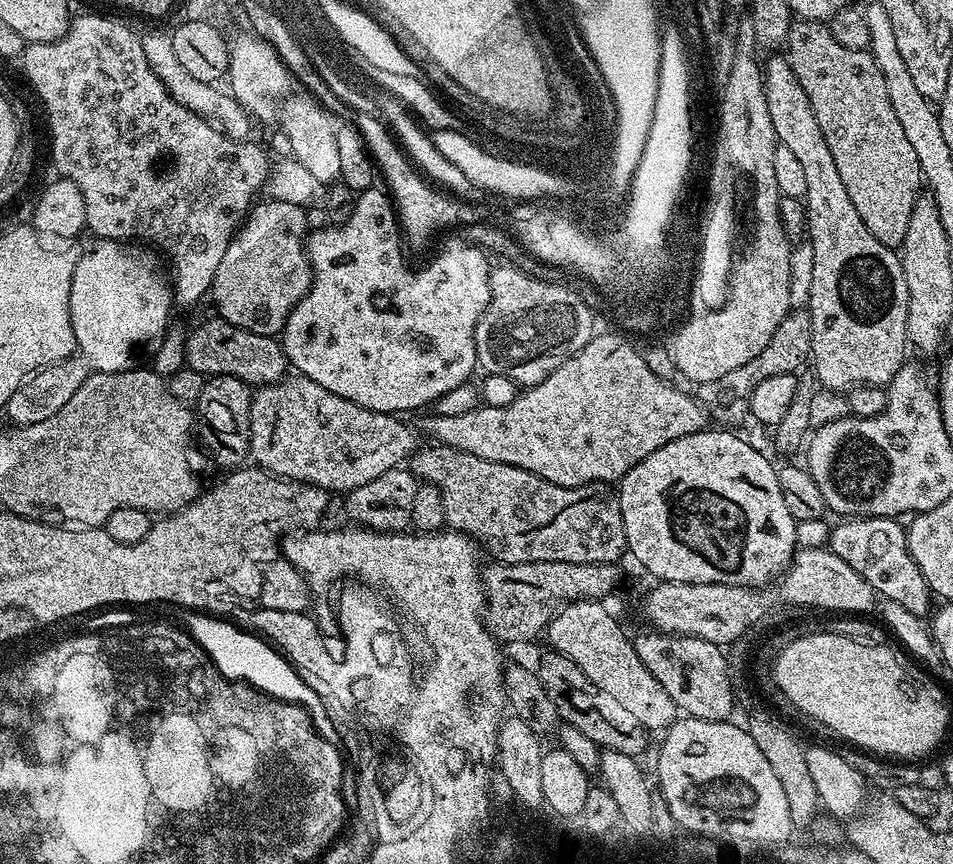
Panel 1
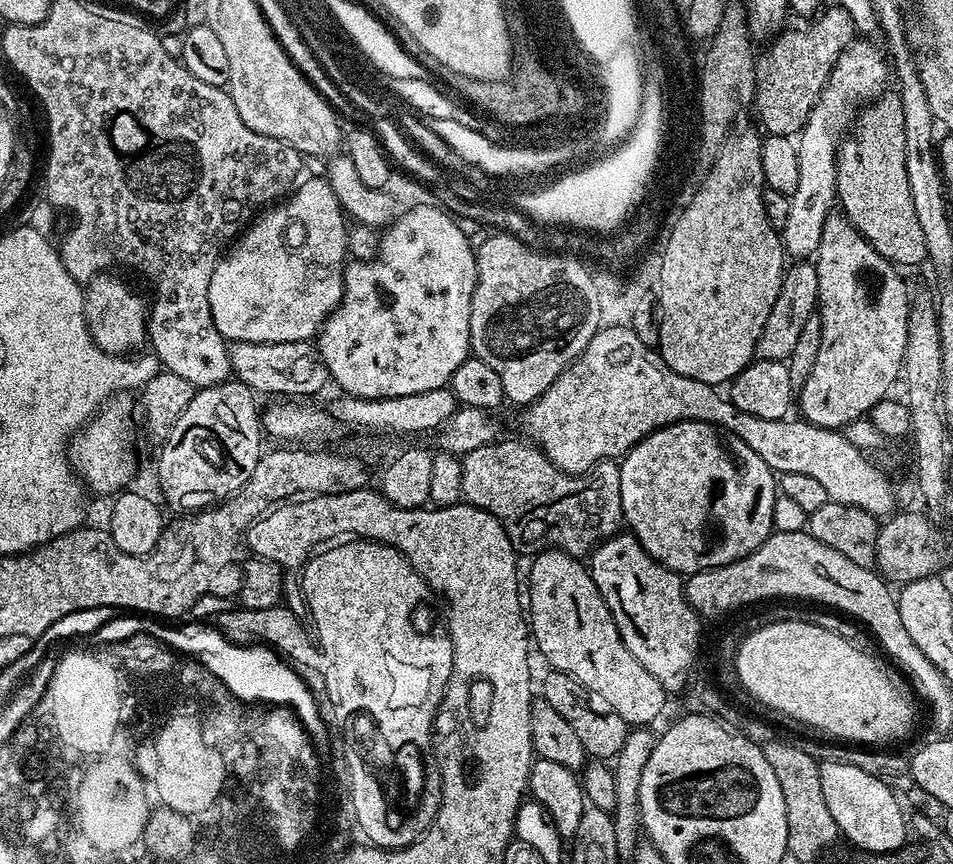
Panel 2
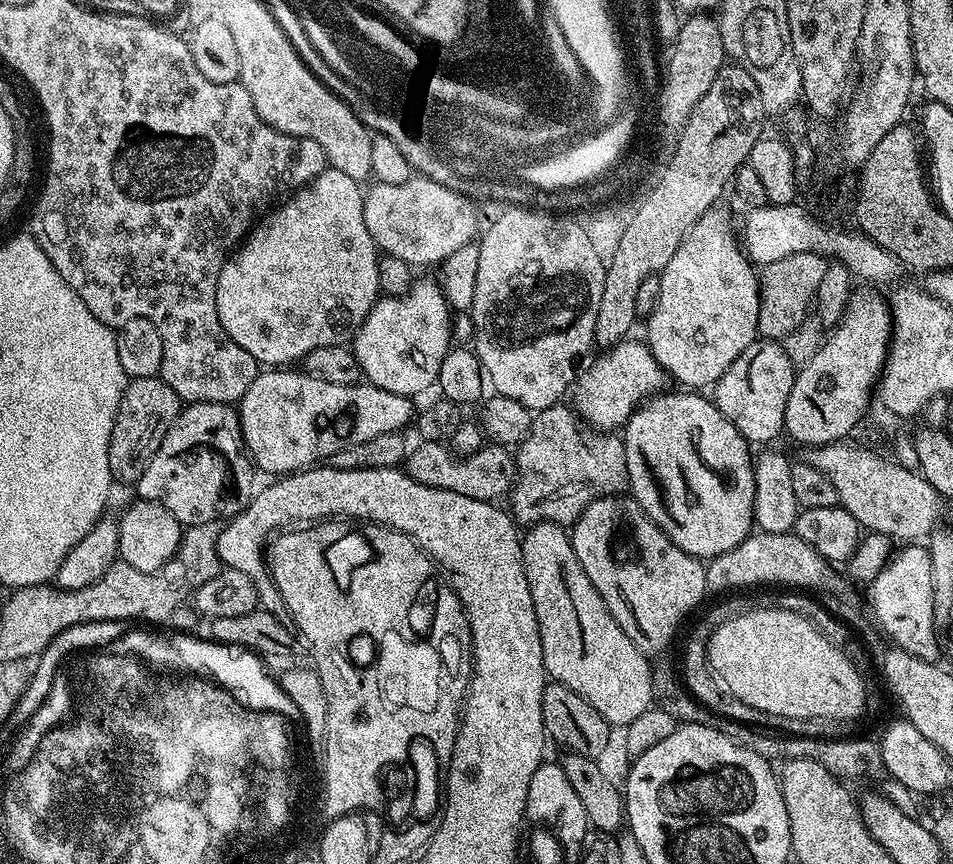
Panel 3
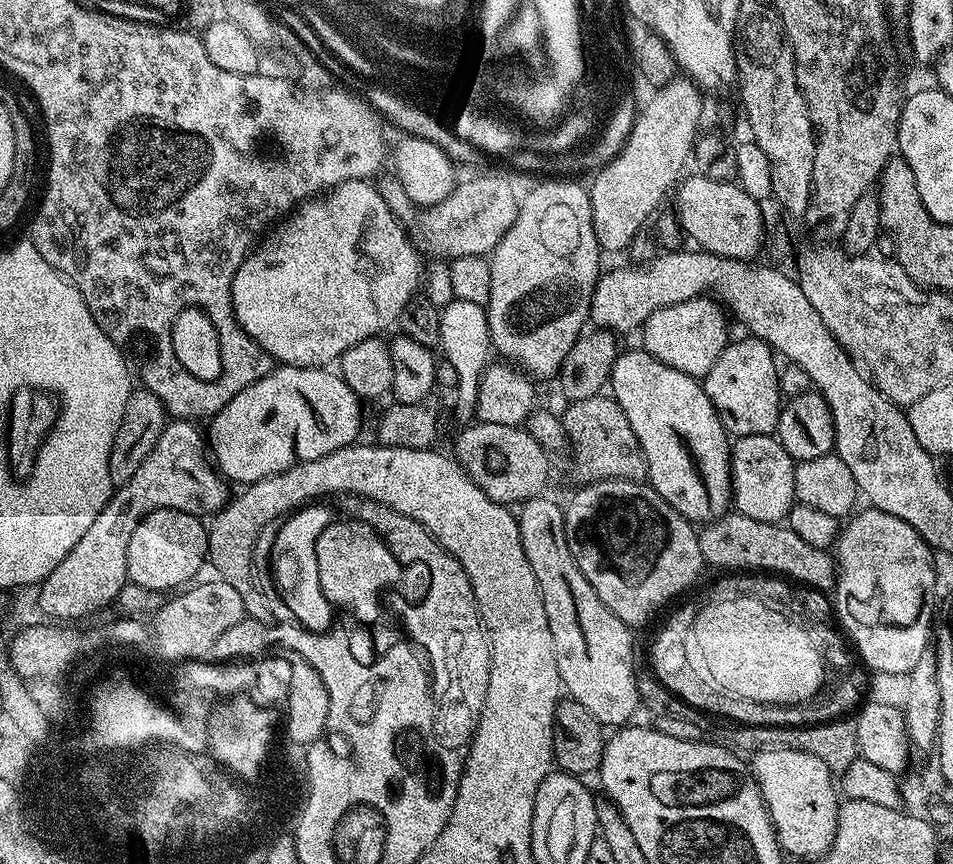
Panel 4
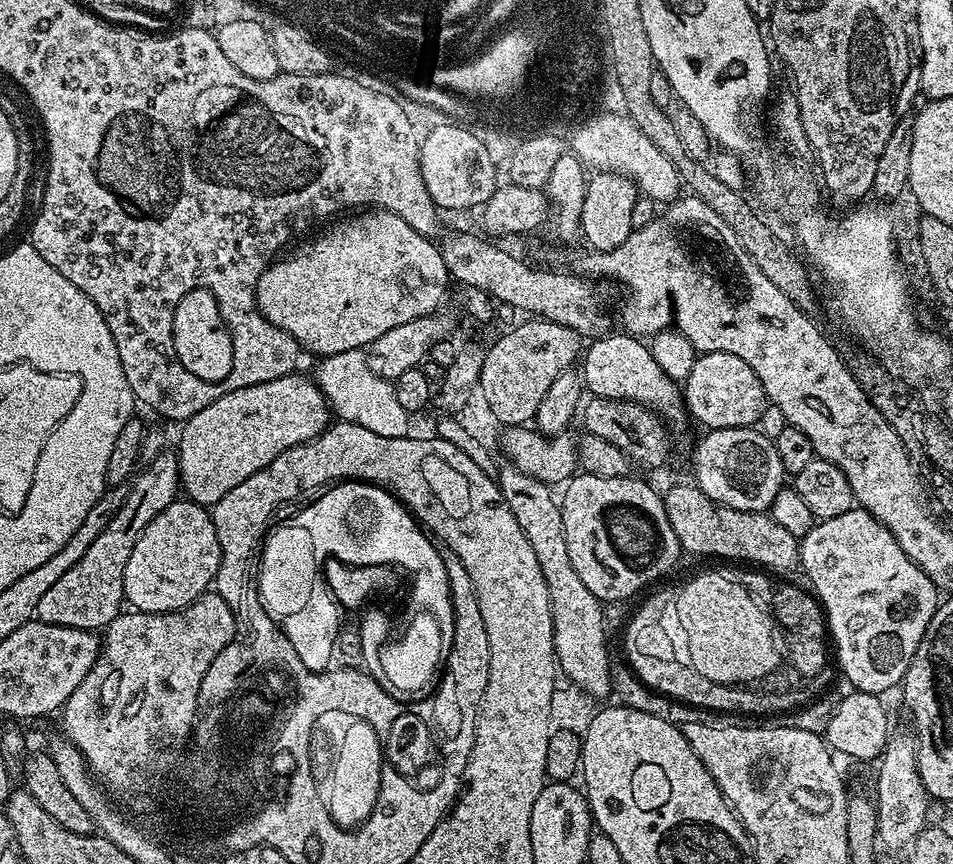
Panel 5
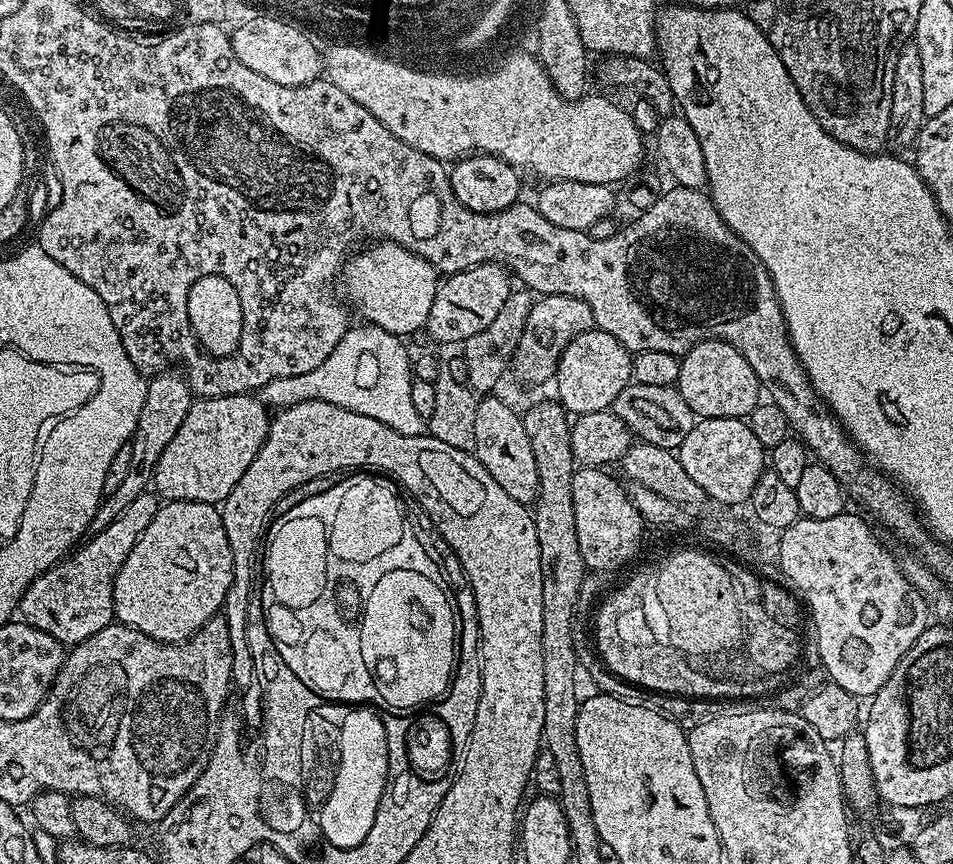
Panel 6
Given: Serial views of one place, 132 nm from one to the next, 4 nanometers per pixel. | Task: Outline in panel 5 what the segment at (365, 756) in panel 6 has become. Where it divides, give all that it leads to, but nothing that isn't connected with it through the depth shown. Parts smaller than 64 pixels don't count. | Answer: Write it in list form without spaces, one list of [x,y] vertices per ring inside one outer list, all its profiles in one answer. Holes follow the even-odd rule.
[[[360,720],[348,736],[345,736],[344,751],[341,752],[340,763],[332,787],[333,797],[328,809],[332,820],[344,830],[352,830],[363,825],[380,795],[381,766],[383,764],[383,748],[377,732],[368,723]]]

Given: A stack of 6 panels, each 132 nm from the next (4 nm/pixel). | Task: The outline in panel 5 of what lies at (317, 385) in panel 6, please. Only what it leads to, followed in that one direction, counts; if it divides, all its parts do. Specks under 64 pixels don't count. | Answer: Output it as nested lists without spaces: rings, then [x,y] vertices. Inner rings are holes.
[[[355,348],[342,354],[326,356],[319,363],[314,373],[316,385],[327,398],[329,409],[335,415],[337,412],[340,420],[354,426],[363,426],[366,430],[374,430],[374,434],[382,434],[382,438],[409,435],[410,414],[402,410],[402,405],[398,403],[395,383],[382,378],[372,369],[369,353],[365,349]]]

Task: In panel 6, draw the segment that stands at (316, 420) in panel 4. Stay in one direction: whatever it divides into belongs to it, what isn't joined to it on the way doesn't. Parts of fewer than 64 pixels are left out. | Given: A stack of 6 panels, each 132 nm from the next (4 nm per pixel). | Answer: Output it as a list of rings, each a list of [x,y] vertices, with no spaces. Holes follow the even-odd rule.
[[[255,395],[242,396],[210,396],[193,399],[190,410],[178,426],[178,434],[170,441],[170,446],[162,450],[162,458],[156,463],[154,491],[161,501],[189,500],[190,502],[206,502],[217,506],[223,505],[224,500],[238,486],[238,478],[246,474],[250,462],[262,450],[266,442],[266,434],[270,423],[269,409],[260,403]]]

